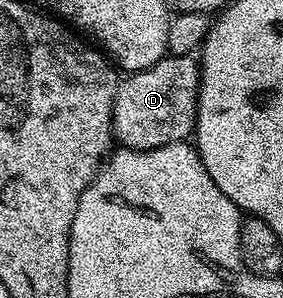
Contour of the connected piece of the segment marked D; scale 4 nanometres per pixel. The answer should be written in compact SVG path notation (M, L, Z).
M173 54L145 70L127 75L119 83L112 109L112 133L126 150L153 150L193 137L200 95L201 63L186 54Z

